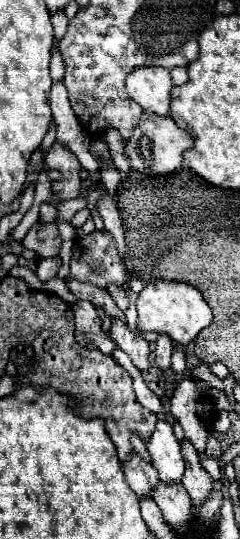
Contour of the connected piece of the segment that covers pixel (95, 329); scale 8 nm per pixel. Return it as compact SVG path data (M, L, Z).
M79 300L73 306L73 316L75 316L75 342L79 346L95 348L107 356L117 348L115 342L103 332L101 318L91 302Z

